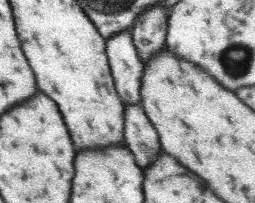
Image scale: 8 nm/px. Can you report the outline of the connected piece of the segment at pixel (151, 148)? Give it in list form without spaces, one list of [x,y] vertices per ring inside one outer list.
[[[137,104],[124,105],[123,140],[140,170],[145,170],[149,162],[155,162],[159,150],[162,150],[156,130]]]

